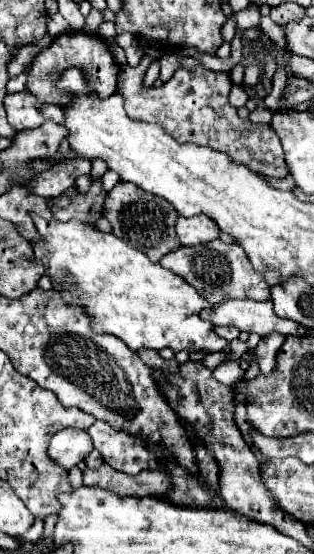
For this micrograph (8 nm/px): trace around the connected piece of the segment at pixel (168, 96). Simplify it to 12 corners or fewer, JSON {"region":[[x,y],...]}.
{"region":[[122,67],[118,93],[134,119],[178,141],[228,153],[282,179],[284,151],[270,125],[240,119],[228,73],[180,67],[144,87]]}

